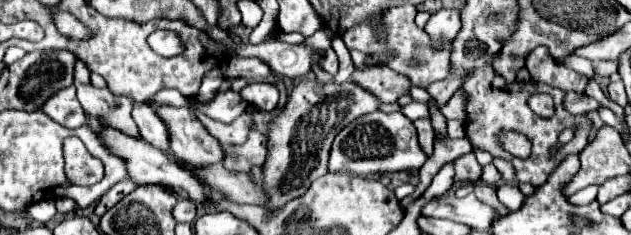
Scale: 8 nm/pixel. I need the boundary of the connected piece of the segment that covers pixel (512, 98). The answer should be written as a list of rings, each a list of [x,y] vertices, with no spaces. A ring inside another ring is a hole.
[[[492,64],[482,68],[482,70],[474,70],[464,86],[462,86],[468,94],[470,94],[470,100],[468,100],[468,106],[466,106],[466,112],[468,112],[468,128],[466,128],[466,136],[468,140],[482,148],[482,150],[488,150],[492,156],[500,156],[508,162],[512,162],[512,166],[516,168],[516,178],[518,182],[530,182],[532,186],[540,186],[546,182],[550,170],[554,170],[554,166],[558,166],[558,162],[570,154],[579,155],[586,144],[588,144],[588,130],[590,130],[590,122],[584,118],[584,116],[572,116],[568,114],[564,108],[562,108],[562,96],[564,92],[558,90],[558,88],[552,88],[552,86],[546,86],[546,84],[540,84],[540,82],[514,82],[514,84],[506,84],[502,80],[500,74],[494,72]],[[532,94],[550,94],[554,98],[554,116],[552,118],[540,118],[536,116],[530,106],[528,106],[528,98]],[[566,126],[578,126],[578,134],[574,136],[573,140],[566,145],[559,146],[556,154],[551,154],[550,150],[558,144],[558,134],[566,128]],[[508,130],[514,130],[518,134],[524,134],[530,144],[532,144],[532,152],[526,160],[518,158],[518,156],[512,156],[510,152],[506,152],[500,144],[500,132],[508,132]]]

